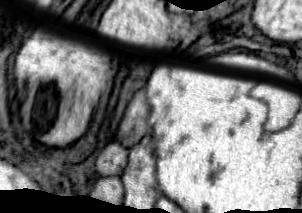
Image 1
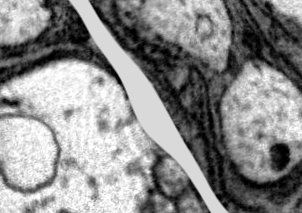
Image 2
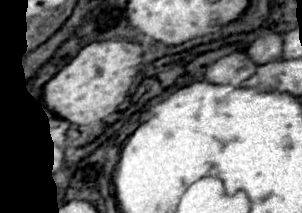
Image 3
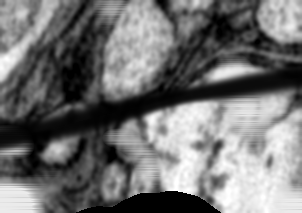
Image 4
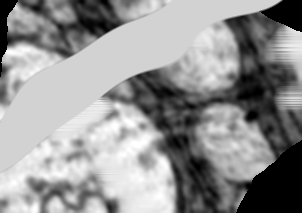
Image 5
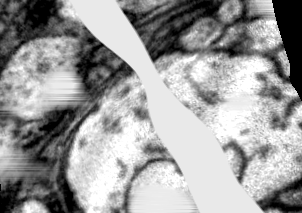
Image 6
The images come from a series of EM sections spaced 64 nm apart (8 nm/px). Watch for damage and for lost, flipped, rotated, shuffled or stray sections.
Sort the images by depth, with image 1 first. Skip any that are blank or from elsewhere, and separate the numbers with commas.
1, 4, 5, 3, 6, 2

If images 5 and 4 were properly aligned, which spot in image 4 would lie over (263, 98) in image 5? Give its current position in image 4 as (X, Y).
(79, 57)

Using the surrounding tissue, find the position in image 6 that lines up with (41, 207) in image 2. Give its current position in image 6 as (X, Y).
(257, 141)

